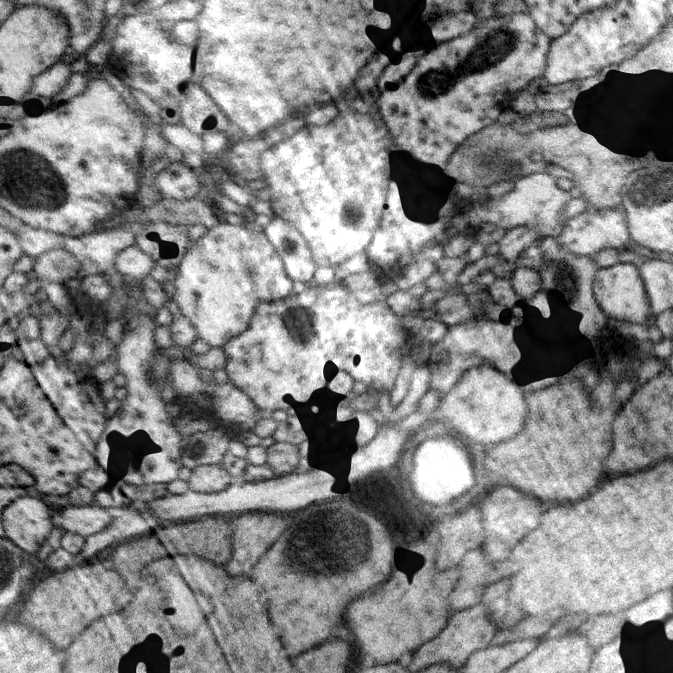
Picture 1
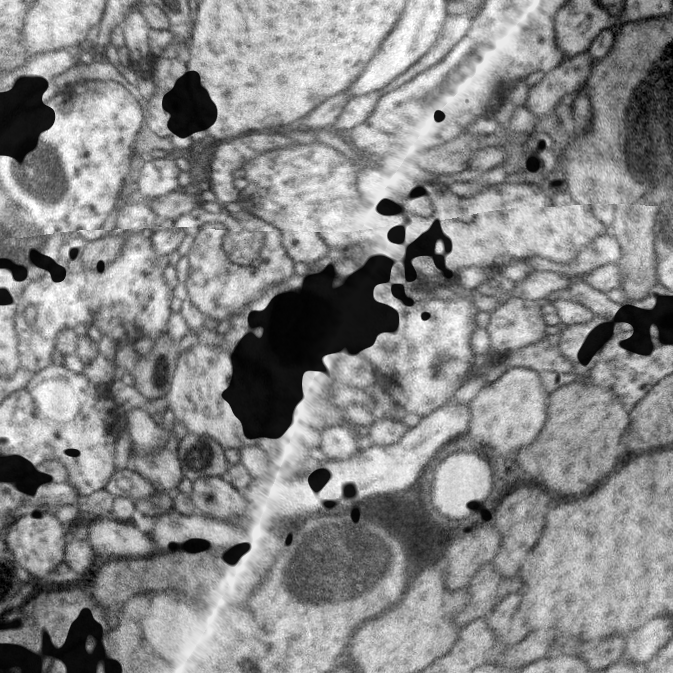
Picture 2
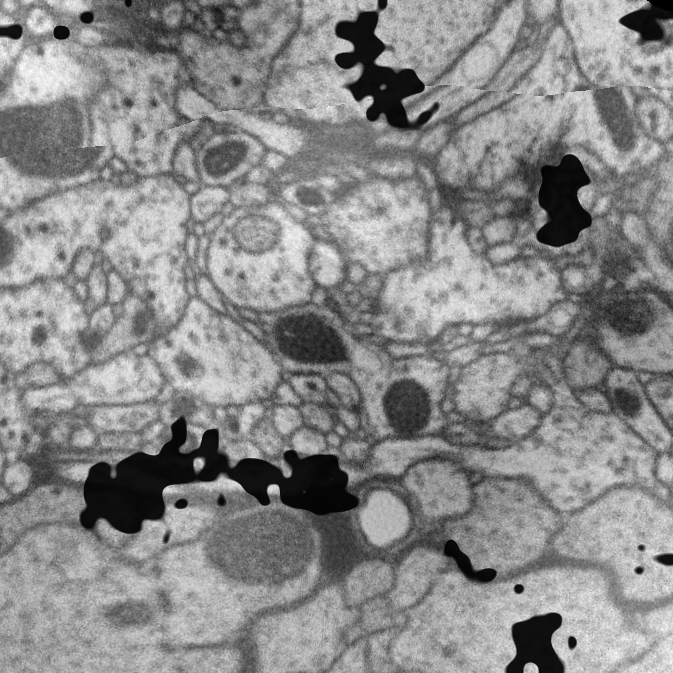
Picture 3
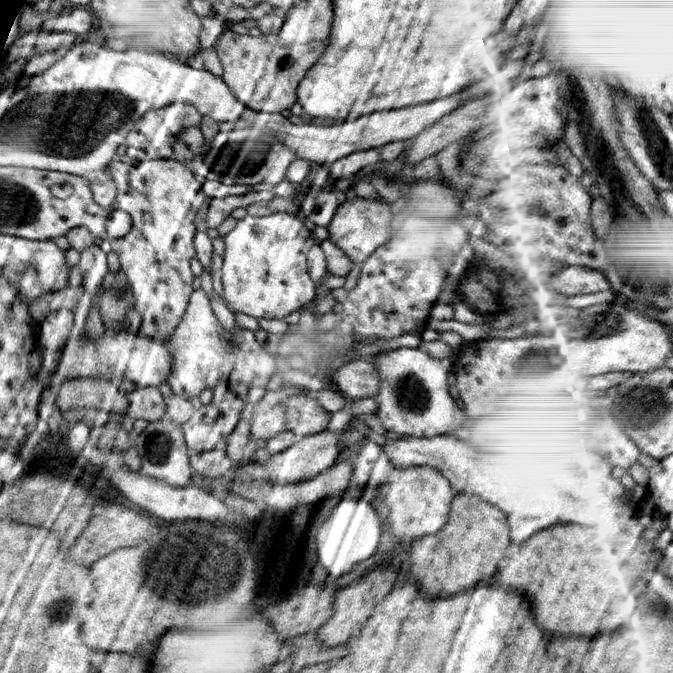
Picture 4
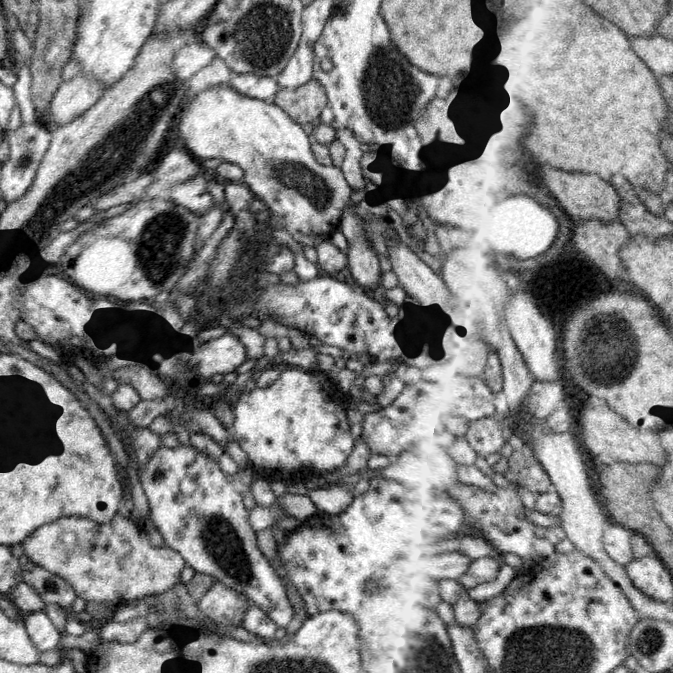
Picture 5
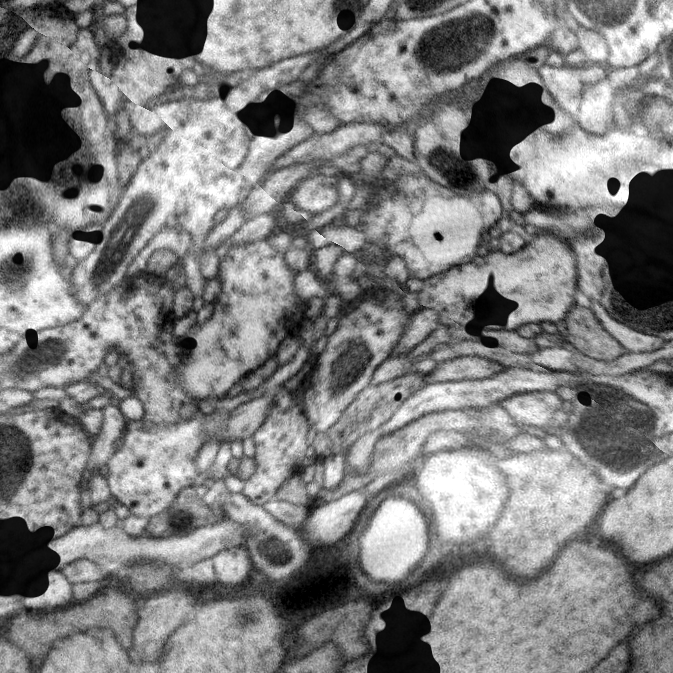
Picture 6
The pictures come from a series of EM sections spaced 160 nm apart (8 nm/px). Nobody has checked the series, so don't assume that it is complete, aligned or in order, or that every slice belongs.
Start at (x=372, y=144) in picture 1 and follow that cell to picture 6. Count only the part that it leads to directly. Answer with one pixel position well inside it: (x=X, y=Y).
(x=315, y=194)

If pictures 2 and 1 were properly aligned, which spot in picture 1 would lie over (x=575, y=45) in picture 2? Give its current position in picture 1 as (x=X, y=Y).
(x=577, y=72)

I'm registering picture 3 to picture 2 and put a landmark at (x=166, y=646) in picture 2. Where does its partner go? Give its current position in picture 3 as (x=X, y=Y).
(x=72, y=564)

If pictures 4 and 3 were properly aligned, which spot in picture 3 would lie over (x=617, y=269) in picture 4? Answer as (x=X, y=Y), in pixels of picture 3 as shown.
(x=592, y=264)

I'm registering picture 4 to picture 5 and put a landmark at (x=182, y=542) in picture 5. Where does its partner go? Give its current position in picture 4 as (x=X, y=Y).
(x=239, y=130)

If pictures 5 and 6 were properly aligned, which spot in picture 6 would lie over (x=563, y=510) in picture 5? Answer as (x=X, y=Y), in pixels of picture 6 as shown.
(x=131, y=531)

